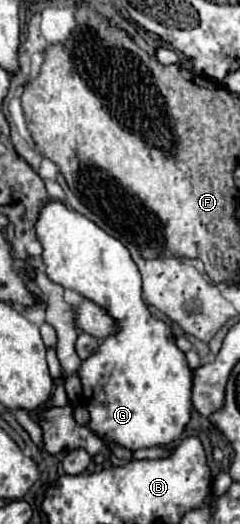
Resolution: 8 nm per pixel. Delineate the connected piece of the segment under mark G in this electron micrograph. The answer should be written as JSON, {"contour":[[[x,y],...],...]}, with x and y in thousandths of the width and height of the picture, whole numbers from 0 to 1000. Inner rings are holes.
{"contour":[[[208,384],[158,422],[150,422],[158,456],[183,471],[183,498],[192,498],[192,525],[217,540],[242,540],[275,552],[367,567],[425,590],[442,590],[483,616],[483,635],[442,643],[392,674],[342,689],[325,704],[325,719],[342,727],[342,761],[375,788],[367,819],[408,830],[433,845],[508,849],[542,861],[617,857],[617,853],[692,853],[750,838],[767,815],[800,800],[800,723],[808,712],[783,700],[767,670],[742,666],[725,651],[725,635],[708,620],[650,609],[608,574],[592,571],[592,536],[567,502],[542,490],[542,479],[442,441],[425,441],[400,426],[358,418],[350,410],[283,399],[250,384]]]}

